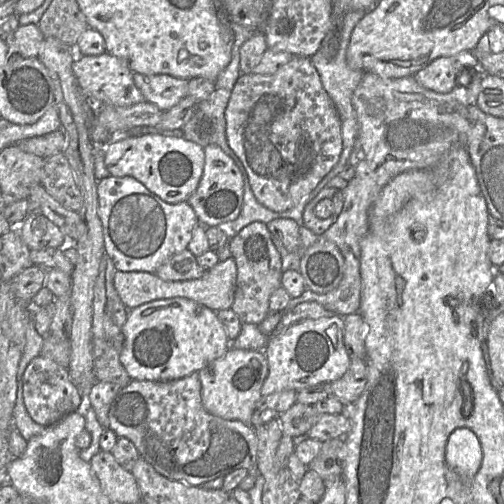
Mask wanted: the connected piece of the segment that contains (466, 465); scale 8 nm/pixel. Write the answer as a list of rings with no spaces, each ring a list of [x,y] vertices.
[[[467,427],[455,429],[447,440],[446,459],[461,478],[472,480],[482,461],[482,448],[476,434]]]

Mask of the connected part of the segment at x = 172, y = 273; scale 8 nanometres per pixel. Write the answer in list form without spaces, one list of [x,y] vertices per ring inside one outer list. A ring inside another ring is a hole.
[[[187,249],[161,264],[155,274],[164,281],[185,281],[201,278],[206,272],[196,262],[196,257]]]

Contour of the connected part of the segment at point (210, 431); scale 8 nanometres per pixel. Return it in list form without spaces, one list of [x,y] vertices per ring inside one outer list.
[[[198,372],[169,381],[131,380],[115,396],[108,415],[109,428],[118,437],[131,440],[141,457],[170,480],[200,486],[239,468],[257,473],[257,438],[254,428],[239,420],[226,420],[207,412],[202,404]]]

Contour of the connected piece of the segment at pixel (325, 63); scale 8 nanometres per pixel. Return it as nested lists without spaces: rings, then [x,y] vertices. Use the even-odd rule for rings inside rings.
[[[353,10],[349,11],[344,16],[343,21],[343,29],[340,36],[340,43],[339,48],[337,50],[337,53],[334,57],[326,57],[323,55],[325,49],[318,50],[312,57],[310,57],[310,60],[317,70],[323,88],[328,93],[330,98],[332,99],[337,112],[339,114],[339,117],[341,119],[342,124],[342,152],[339,157],[338,162],[336,165],[331,169],[331,171],[319,182],[319,184],[312,190],[312,195],[308,198],[308,203],[324,188],[326,187],[327,183],[334,177],[338,176],[338,174],[342,171],[346,163],[348,162],[348,159],[353,151],[354,144],[357,138],[358,133],[358,123],[356,114],[354,111],[354,108],[352,106],[352,96],[356,89],[356,87],[359,85],[363,74],[362,70],[354,70],[352,69],[346,59],[346,53],[347,48],[350,42],[350,37],[352,34],[353,29],[357,25],[357,23],[365,16],[367,11],[365,10]]]

